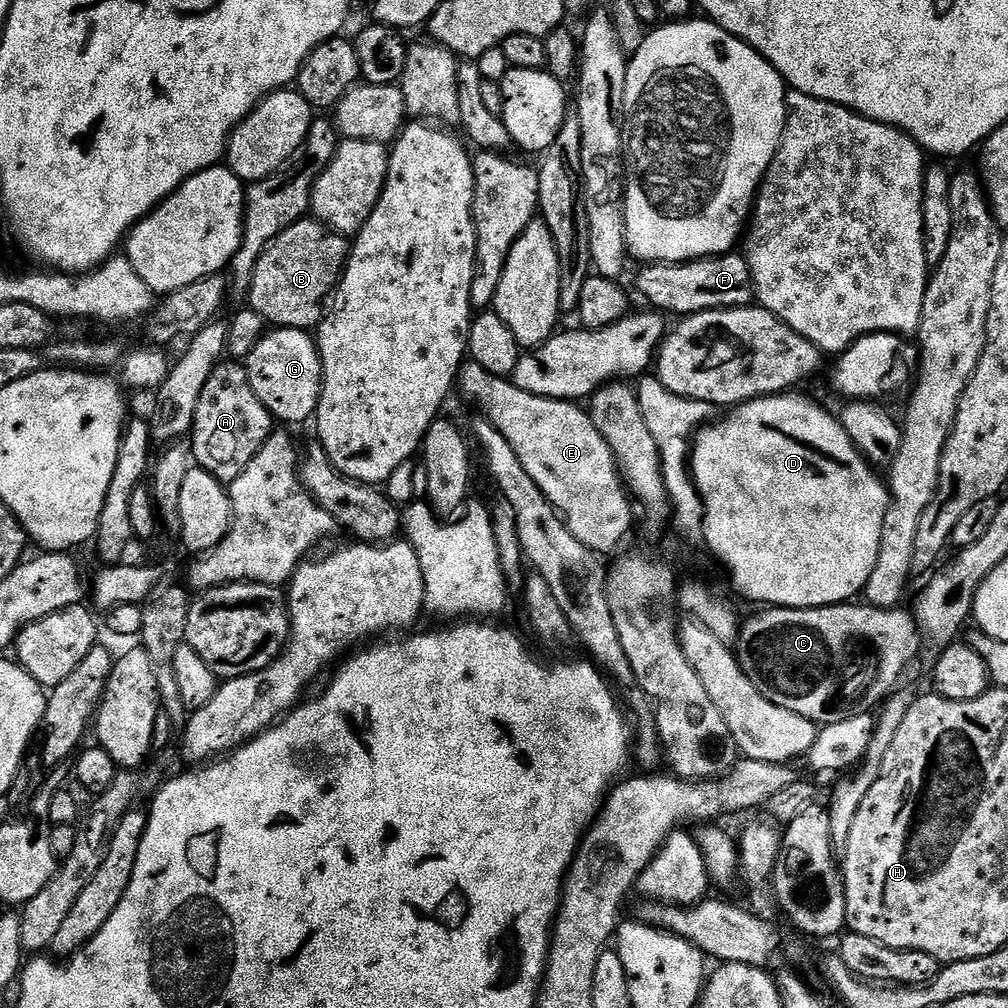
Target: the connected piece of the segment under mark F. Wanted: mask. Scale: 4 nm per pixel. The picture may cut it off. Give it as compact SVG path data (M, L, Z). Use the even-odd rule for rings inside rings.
M733 250L723 256L686 260L683 264L649 263L636 276L636 288L661 313L677 312L677 317L695 312L714 312L718 308L747 308L753 303L754 289L747 255Z

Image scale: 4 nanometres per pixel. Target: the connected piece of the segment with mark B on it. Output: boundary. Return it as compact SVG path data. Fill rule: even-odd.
M315 218L294 222L258 258L246 297L250 307L276 328L312 330L322 319L320 307L333 295L344 275L350 244L341 233Z

